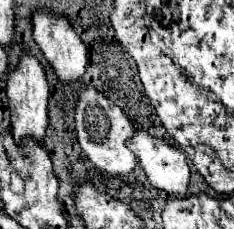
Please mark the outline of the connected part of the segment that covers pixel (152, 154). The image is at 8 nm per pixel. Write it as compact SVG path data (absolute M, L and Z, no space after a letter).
M146 131L134 133L128 147L140 159L140 165L154 189L164 191L168 197L184 197L188 193L190 167L180 149L170 147Z

